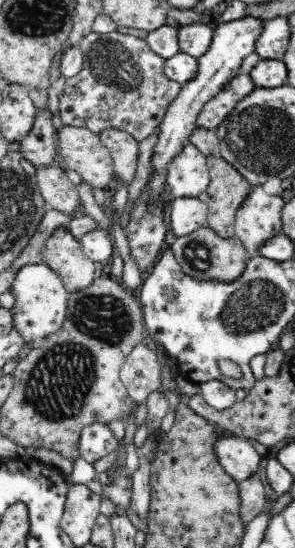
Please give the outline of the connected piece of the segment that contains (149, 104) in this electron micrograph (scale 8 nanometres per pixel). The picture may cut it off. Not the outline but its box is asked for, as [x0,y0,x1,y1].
[59,29,182,142]

